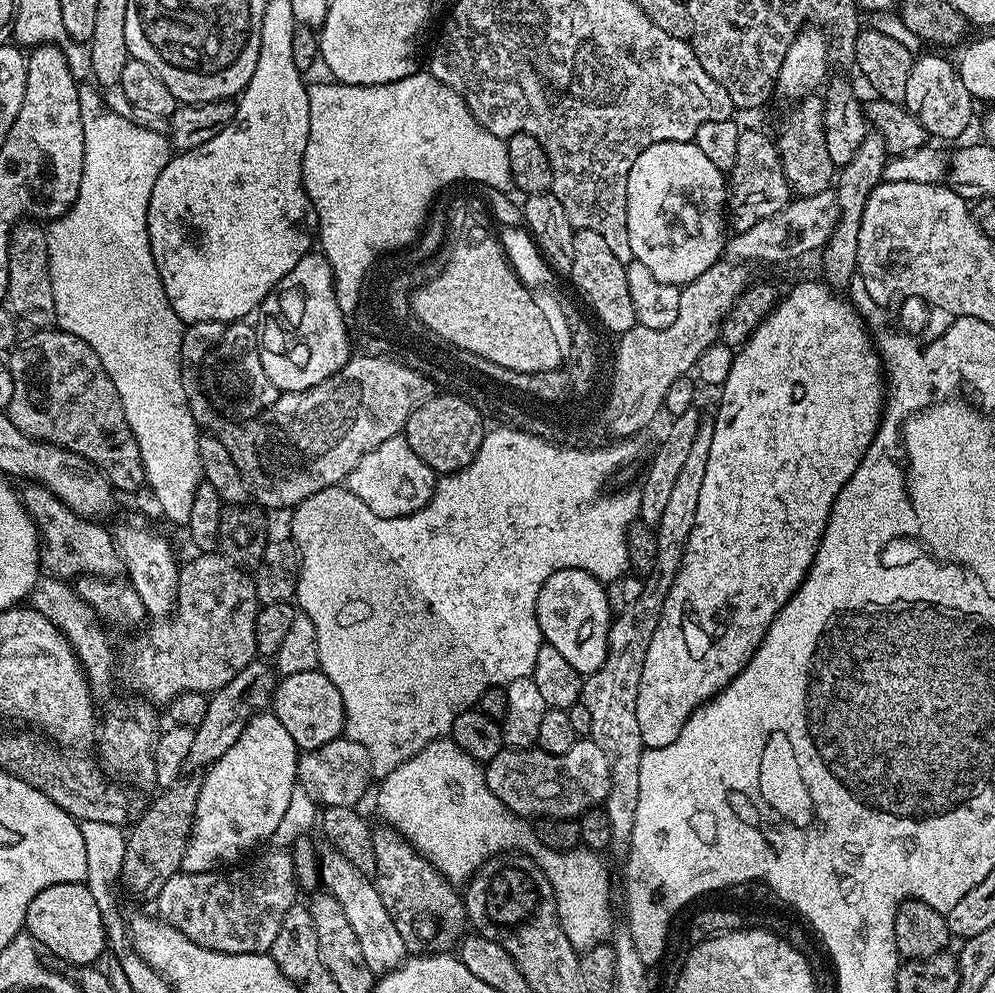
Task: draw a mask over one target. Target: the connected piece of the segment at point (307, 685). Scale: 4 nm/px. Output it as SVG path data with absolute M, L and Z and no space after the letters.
M317 670L306 674L294 674L290 677L290 682L285 684L288 685L279 689L274 714L287 728L291 728L297 749L304 752L318 750L326 746L326 742L341 739L344 732L342 694L338 694L338 686L334 686L334 682L330 682L330 678L326 678L324 672Z

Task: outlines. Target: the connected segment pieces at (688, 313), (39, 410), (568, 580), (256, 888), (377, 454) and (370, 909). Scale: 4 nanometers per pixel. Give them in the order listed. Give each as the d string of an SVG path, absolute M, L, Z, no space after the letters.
M717 262L710 266L706 274L698 274L694 282L680 288L678 318L674 318L671 326L666 326L662 332L635 331L624 340L616 393L609 413L617 432L625 432L628 438L635 437L656 415L661 415L666 390L695 369L706 346L717 343L723 320L746 287L740 268L743 267L736 262Z
M36 330L30 335L33 336L25 340L23 337L18 346L11 349L6 360L14 382L14 394L6 409L10 422L14 422L14 426L18 426L18 430L27 436L45 440L48 444L58 444L69 452L84 456L104 473L105 478L112 481L112 487L117 493L136 492L140 487L143 489L146 477L138 442L126 422L118 390L114 390L114 382L110 382L110 374L106 374L98 354L94 354L92 347L82 342L82 338L69 332Z
M563 568L550 574L542 590L538 590L536 613L540 633L544 635L544 643L554 646L554 650L558 650L558 654L562 654L562 658L566 658L570 666L574 666L574 670L578 670L581 676L594 674L606 662L608 635L612 629L614 613L608 605L608 590L601 577L592 576L581 568Z
M288 850L255 856L245 868L232 866L214 872L175 872L155 898L159 919L186 934L190 942L215 952L271 953L274 938L278 938L278 930L282 930L286 910L298 900L296 867Z
M401 434L366 452L348 476L346 486L378 517L396 518L425 508L433 496L437 479L433 469L414 453L408 440Z
M335 850L321 851L318 856L318 876L323 887L338 898L338 906L346 910L346 919L358 937L358 946L362 946L362 958L366 958L366 966L370 966L373 974L392 971L398 964L403 964L410 949L406 945L406 937L398 934L398 926L394 926L394 918L386 911L386 905L379 896L375 883L365 873L359 872L352 862Z

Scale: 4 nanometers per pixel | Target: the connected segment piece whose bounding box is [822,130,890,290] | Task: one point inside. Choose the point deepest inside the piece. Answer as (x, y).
(857, 179)

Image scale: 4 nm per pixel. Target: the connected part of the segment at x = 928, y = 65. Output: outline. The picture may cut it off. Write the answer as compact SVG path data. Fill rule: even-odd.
M917 55L912 62L910 79L906 81L905 108L928 132L929 137L940 140L956 140L968 128L972 120L974 98L962 82L957 65L944 56Z

